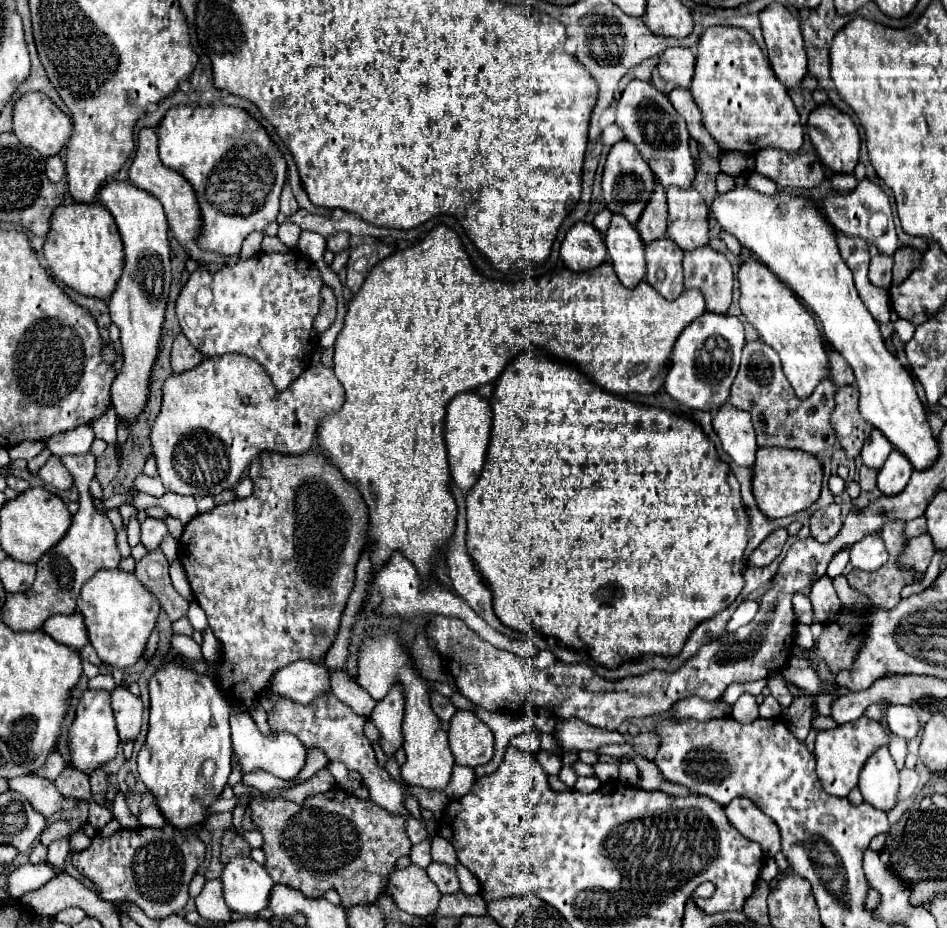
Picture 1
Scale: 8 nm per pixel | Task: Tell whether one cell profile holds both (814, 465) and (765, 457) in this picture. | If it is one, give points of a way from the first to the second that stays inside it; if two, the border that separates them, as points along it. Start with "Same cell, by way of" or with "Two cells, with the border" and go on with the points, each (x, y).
Same cell, by way of (795, 463)

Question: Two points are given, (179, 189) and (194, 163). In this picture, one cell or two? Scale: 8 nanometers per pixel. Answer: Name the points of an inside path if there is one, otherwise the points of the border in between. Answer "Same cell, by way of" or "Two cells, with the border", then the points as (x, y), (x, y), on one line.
Two cells, with the border (159, 145), (160, 160), (168, 168), (179, 172), (192, 185), (196, 193), (198, 206), (200, 207), (201, 223)

